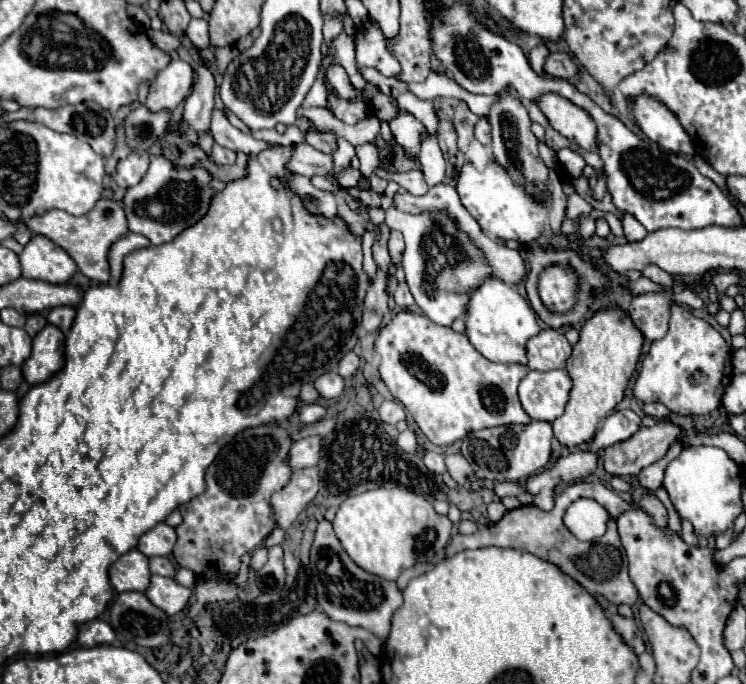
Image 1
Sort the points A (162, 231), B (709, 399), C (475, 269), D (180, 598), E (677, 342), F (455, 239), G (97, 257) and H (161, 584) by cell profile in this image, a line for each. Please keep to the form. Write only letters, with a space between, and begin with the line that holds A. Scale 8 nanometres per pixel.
A
B E
C F
D H
G

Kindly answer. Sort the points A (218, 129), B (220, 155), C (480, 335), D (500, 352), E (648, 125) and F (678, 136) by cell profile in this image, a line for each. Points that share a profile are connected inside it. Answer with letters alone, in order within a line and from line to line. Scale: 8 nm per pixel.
A
B
C D
E F

